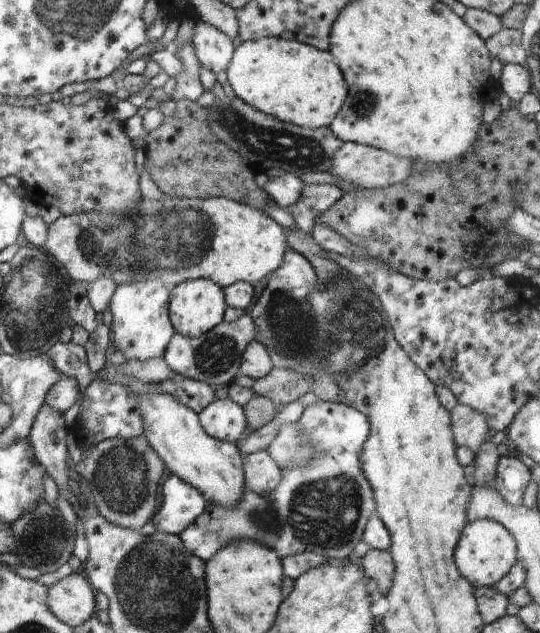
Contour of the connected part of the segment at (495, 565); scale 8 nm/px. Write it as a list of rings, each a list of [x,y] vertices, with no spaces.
[[[481,518],[467,522],[455,550],[455,565],[467,582],[475,587],[496,586],[517,562],[517,544],[505,526]]]

